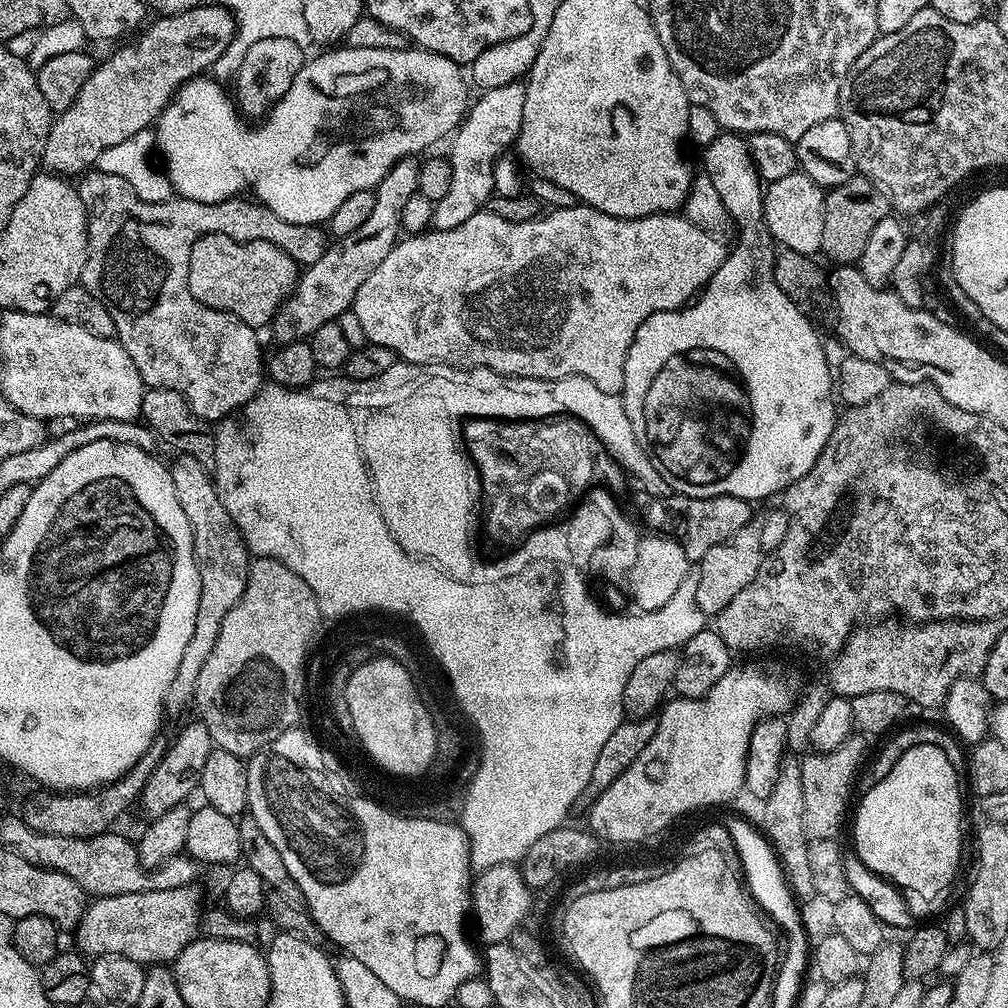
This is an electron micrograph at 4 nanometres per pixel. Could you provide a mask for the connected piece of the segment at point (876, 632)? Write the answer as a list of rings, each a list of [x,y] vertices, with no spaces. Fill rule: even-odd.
[[[942,620],[915,626],[899,628],[892,624],[889,628],[864,628],[860,626],[848,638],[848,643],[840,651],[840,655],[831,661],[832,684],[831,693],[851,700],[860,694],[870,694],[874,690],[890,690],[903,697],[909,703],[914,702],[922,708],[941,707],[950,686],[962,676],[979,677],[986,666],[986,658],[990,658],[990,650],[1002,631],[996,620]]]

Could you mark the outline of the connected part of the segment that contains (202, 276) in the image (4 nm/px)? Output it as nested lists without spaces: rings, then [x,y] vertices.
[[[206,234],[190,250],[188,289],[199,304],[227,312],[257,330],[267,329],[276,312],[296,289],[298,265],[290,254],[265,240],[235,240]]]

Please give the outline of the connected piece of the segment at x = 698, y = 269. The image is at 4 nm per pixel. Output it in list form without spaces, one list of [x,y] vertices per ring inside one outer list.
[[[578,202],[572,208],[557,208],[530,222],[506,222],[506,218],[498,218],[493,212],[481,210],[466,218],[462,226],[454,226],[454,230],[429,230],[401,239],[390,250],[390,254],[382,258],[382,266],[378,266],[378,270],[374,270],[374,274],[370,274],[366,282],[362,282],[351,311],[358,314],[358,322],[362,325],[362,330],[366,330],[369,344],[392,349],[406,364],[489,368],[503,376],[521,376],[535,380],[561,380],[581,376],[594,382],[598,390],[606,390],[606,394],[620,394],[624,390],[626,354],[634,342],[634,334],[638,334],[638,326],[642,326],[642,322],[646,322],[646,318],[650,318],[655,312],[674,312],[677,308],[685,307],[686,302],[691,301],[707,285],[729,253],[723,242],[716,239],[720,238],[711,232],[703,232],[680,214],[653,214],[627,220]]]

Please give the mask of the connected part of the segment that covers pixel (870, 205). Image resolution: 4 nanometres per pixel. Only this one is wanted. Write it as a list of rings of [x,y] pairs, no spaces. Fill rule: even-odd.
[[[859,174],[850,177],[842,186],[829,188],[824,193],[824,213],[822,214],[822,246],[820,252],[828,255],[833,265],[855,265],[866,250],[874,226],[890,214],[890,201],[885,192],[873,180]]]

